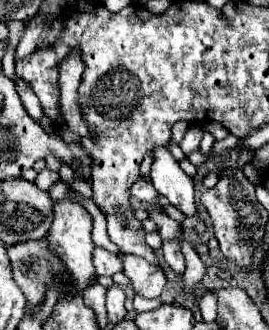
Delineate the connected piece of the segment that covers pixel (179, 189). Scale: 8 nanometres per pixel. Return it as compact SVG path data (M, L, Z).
M164 146L154 148L150 180L156 192L168 198L168 202L174 208L178 208L186 218L196 218L198 206L194 202L194 182L188 174L182 172L178 162L170 156L170 152Z

